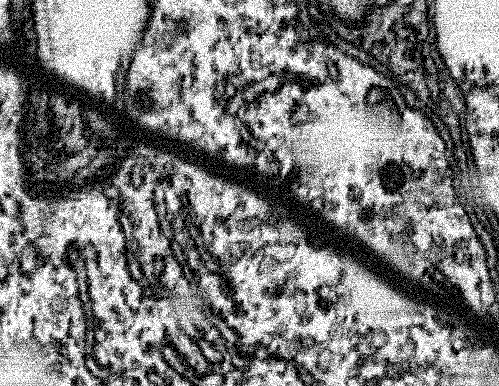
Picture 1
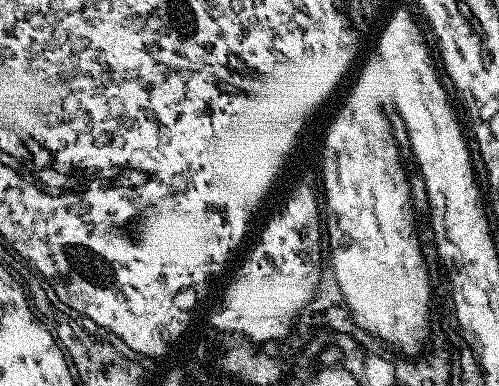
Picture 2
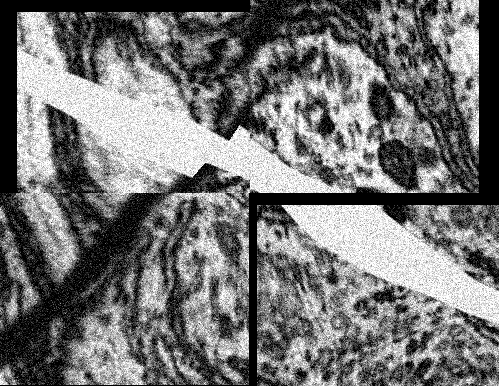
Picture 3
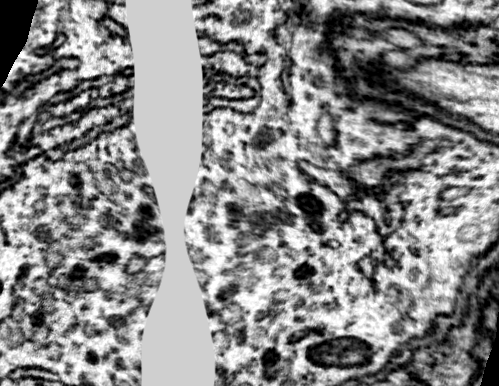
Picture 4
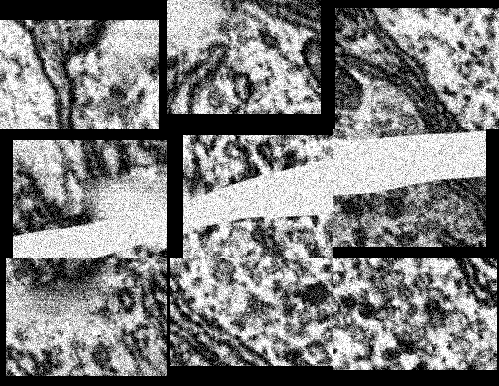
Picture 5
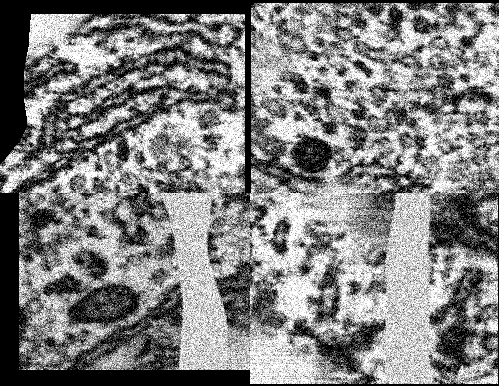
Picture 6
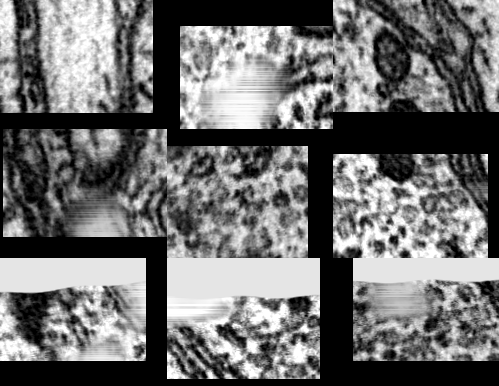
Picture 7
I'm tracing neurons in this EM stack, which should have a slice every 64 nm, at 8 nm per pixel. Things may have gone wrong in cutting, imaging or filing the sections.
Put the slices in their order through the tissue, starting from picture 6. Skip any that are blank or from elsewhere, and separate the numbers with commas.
6, 4, 5, 1, 7, 3, 2

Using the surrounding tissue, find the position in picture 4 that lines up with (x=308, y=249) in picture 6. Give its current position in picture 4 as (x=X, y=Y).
(x=307, y=86)

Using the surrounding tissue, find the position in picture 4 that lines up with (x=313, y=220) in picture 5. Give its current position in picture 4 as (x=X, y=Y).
(x=283, y=269)

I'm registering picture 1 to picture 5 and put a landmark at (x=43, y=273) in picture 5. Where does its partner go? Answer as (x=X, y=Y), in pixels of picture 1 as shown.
(x=62, y=136)

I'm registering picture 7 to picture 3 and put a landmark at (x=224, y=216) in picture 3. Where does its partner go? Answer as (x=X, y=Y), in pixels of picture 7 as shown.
(x=188, y=204)

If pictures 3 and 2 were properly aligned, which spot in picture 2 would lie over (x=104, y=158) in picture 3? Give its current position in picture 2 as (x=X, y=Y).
(x=413, y=301)

